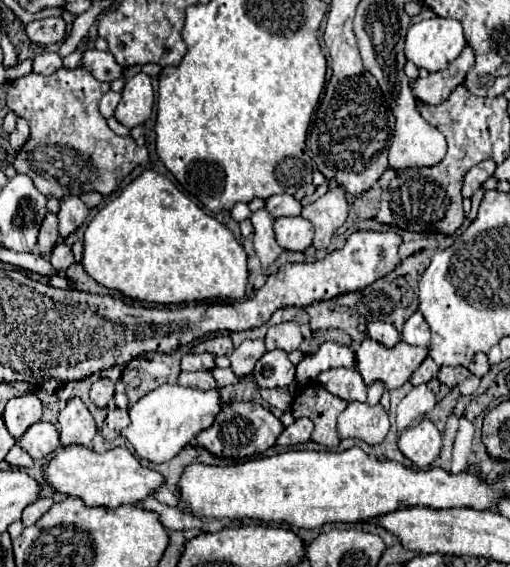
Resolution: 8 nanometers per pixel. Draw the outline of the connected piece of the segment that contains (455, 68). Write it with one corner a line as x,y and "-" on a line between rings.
466,45
464,51
442,71
428,73
412,83
412,95
428,105
438,105
464,81
468,69
474,65
474,53

